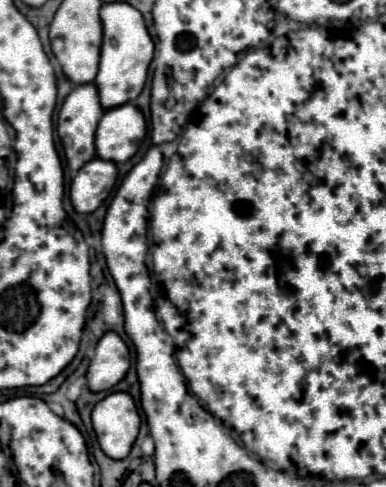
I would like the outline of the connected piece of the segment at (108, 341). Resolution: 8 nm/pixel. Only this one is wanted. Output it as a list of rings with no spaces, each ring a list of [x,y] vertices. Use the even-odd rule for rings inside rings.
[[[107,331],[97,343],[95,355],[87,371],[87,385],[91,391],[107,391],[117,385],[129,369],[129,349],[125,341],[115,333]]]

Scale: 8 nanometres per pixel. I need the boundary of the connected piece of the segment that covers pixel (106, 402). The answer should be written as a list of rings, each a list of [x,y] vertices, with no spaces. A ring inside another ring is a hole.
[[[125,391],[109,393],[93,409],[93,429],[101,449],[111,459],[125,459],[137,439],[141,417],[133,397]]]

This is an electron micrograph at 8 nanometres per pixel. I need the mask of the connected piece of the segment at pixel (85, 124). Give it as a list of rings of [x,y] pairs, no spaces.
[[[85,83],[85,85],[75,85],[69,97],[65,99],[59,117],[57,117],[57,133],[61,137],[63,149],[65,149],[65,159],[69,169],[79,171],[87,161],[91,161],[97,151],[95,151],[95,129],[99,123],[99,117],[103,115],[103,107],[99,105],[99,89],[95,83]]]

